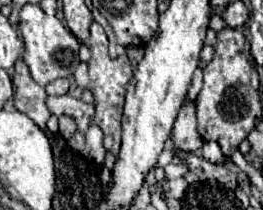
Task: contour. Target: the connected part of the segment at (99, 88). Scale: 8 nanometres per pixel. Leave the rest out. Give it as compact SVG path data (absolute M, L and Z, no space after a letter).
M97 22L91 24L91 36L87 40L87 46L91 50L91 60L89 60L89 78L91 78L91 82L89 82L89 90L95 96L95 118L93 118L93 122L107 136L113 136L115 146L119 146L123 100L125 100L127 82L133 78L133 68L131 68L129 60L113 60L113 58L109 58L109 54L107 54L107 34Z

